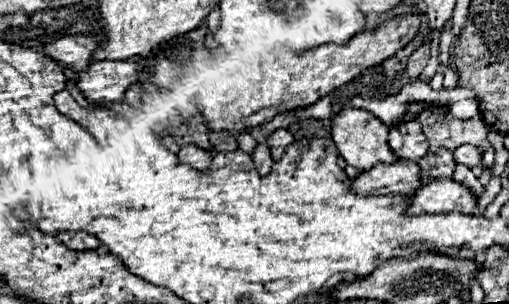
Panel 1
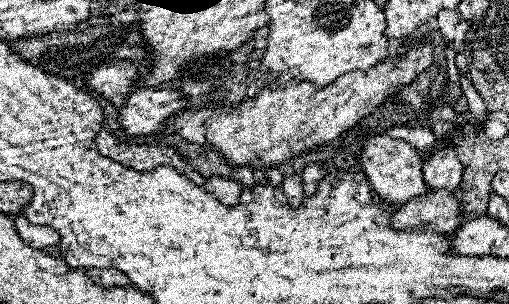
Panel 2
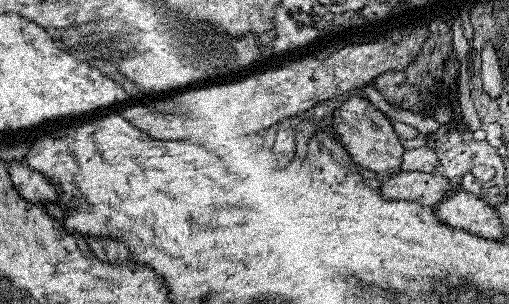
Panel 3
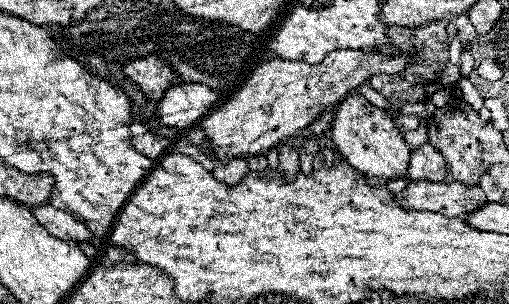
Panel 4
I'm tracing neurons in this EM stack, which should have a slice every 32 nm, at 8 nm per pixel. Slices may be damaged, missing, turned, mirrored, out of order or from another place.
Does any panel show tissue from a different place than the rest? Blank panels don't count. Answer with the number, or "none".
none

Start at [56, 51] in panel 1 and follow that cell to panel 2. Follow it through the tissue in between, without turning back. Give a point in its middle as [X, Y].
[116, 81]

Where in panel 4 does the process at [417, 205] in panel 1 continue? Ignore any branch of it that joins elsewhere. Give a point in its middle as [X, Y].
[505, 220]

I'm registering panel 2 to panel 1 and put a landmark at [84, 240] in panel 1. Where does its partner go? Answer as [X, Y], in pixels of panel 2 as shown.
[110, 275]

